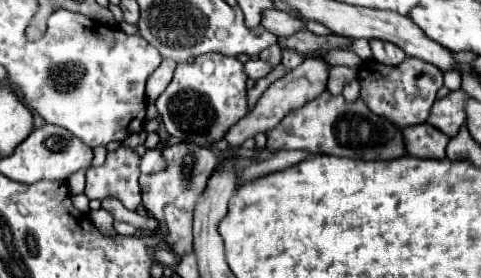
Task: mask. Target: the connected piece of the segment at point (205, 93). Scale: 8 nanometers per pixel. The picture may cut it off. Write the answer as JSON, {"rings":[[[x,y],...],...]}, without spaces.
{"rings":[[[206,53],[194,61],[182,61],[166,91],[154,101],[168,135],[186,143],[210,147],[246,115],[246,73],[236,57]]]}

